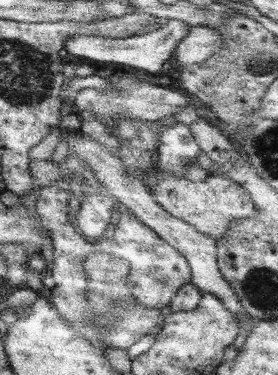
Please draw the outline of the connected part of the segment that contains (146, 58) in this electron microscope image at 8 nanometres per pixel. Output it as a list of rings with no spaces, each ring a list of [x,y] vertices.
[[[169,19],[166,20],[165,24],[160,25],[159,29],[126,38],[106,38],[100,35],[86,36],[85,34],[82,36],[76,35],[71,36],[66,41],[64,49],[74,56],[79,56],[86,60],[94,60],[94,62],[91,62],[93,65],[96,65],[96,62],[100,62],[100,64],[114,63],[144,70],[144,72],[152,75],[160,75],[163,64],[172,56],[177,44],[189,33],[190,27],[184,21]]]

